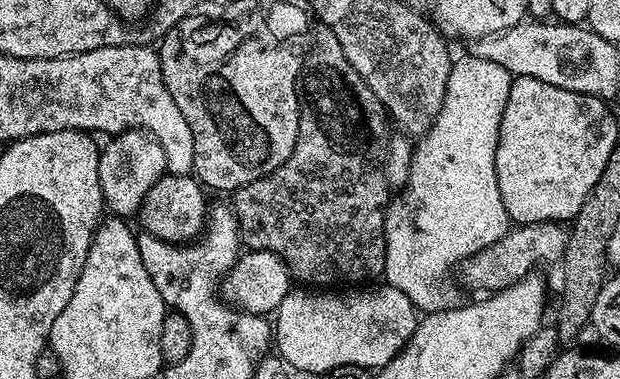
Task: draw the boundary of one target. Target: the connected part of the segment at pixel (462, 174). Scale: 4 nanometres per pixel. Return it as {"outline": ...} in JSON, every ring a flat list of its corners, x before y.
{"outline":[[468,59,469,61,454,60,449,78,447,79,447,95,443,99,443,107,435,119,435,123,426,131,425,136,416,142,417,150,413,153,413,162,409,165,409,178,405,181,405,190,401,197,394,196,389,202,389,208,385,210,385,272,383,274,384,284,395,287,407,295,413,304,424,307,429,301,429,289,435,288,441,276,445,273,448,265,460,266,462,261,483,251,483,247,491,247,505,233,509,232,511,222,507,211,503,207,503,195,499,195,499,179,495,175,495,151,499,139,499,123,503,119,503,107,507,107,507,95,511,91,513,74,507,71,507,67,499,67,499,63,491,63,491,59]]}

